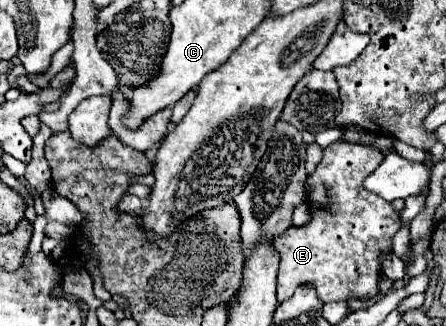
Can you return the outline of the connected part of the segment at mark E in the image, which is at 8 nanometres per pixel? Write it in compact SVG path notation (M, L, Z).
M336 141L324 149L324 157L318 163L316 171L308 177L308 207L310 207L310 223L302 227L290 227L288 233L274 239L274 247L280 253L280 269L278 269L278 301L286 301L292 297L296 287L304 283L312 283L316 287L318 299L322 303L328 301L348 301L348 299L372 299L378 293L378 277L382 257L392 251L392 239L400 229L400 215L392 207L390 201L380 199L364 189L366 175L372 173L382 163L382 151L362 145Z

